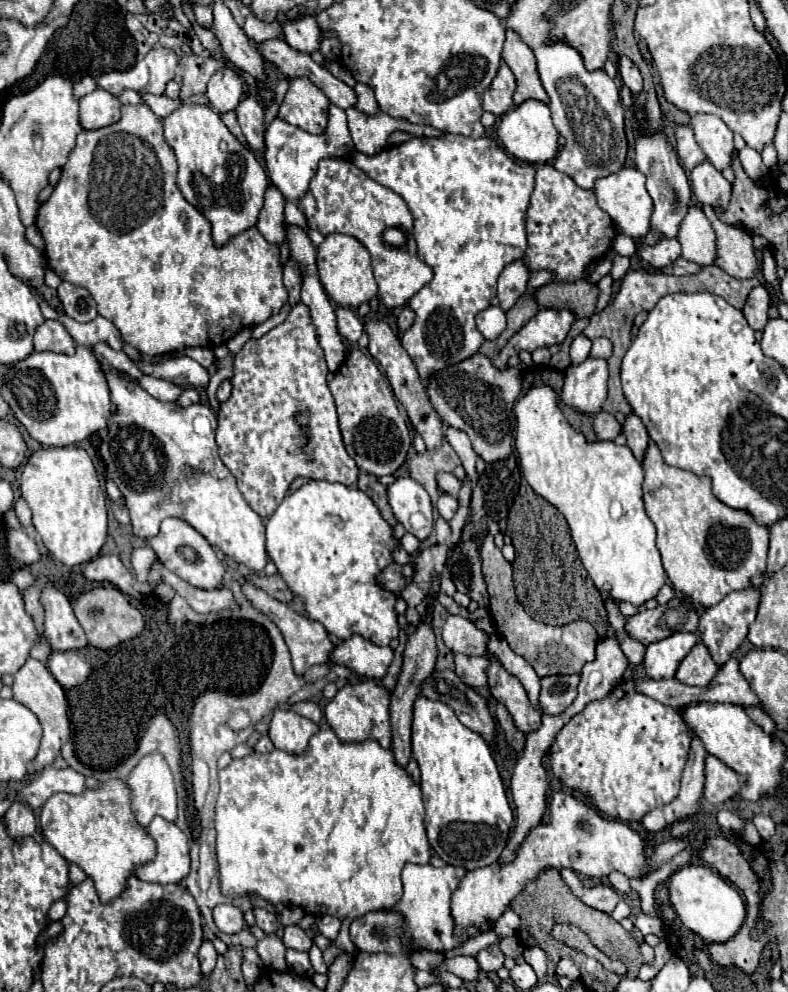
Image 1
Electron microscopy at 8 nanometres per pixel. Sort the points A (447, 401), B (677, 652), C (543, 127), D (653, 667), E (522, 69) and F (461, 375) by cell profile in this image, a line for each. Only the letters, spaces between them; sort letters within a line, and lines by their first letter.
A F
B D
C
E

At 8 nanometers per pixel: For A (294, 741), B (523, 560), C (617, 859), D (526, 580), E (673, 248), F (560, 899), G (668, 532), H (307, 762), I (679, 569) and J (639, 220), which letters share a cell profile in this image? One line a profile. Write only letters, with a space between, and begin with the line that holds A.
A
B D
C
E
F
G I
H
J

